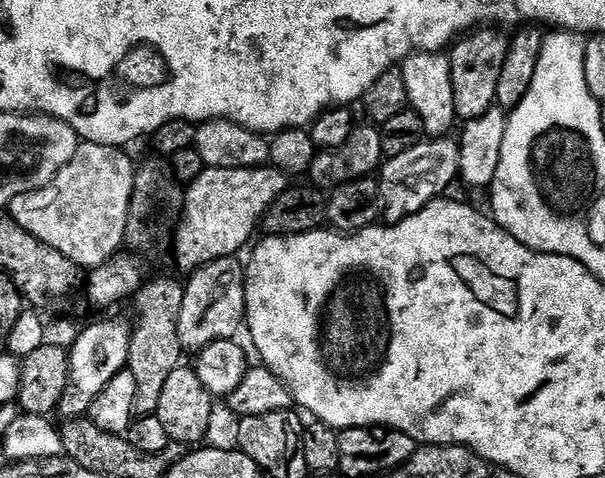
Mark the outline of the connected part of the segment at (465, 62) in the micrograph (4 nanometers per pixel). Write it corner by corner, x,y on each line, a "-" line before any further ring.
476,30
451,45
448,56
448,80
452,83
450,107
455,119
460,122
477,120
489,112
497,103
498,77
506,62
509,41
503,40
496,32

